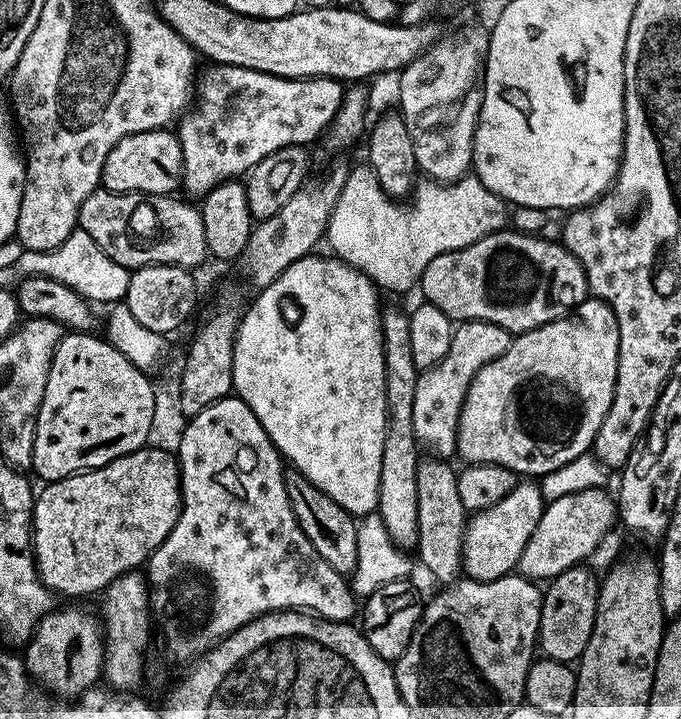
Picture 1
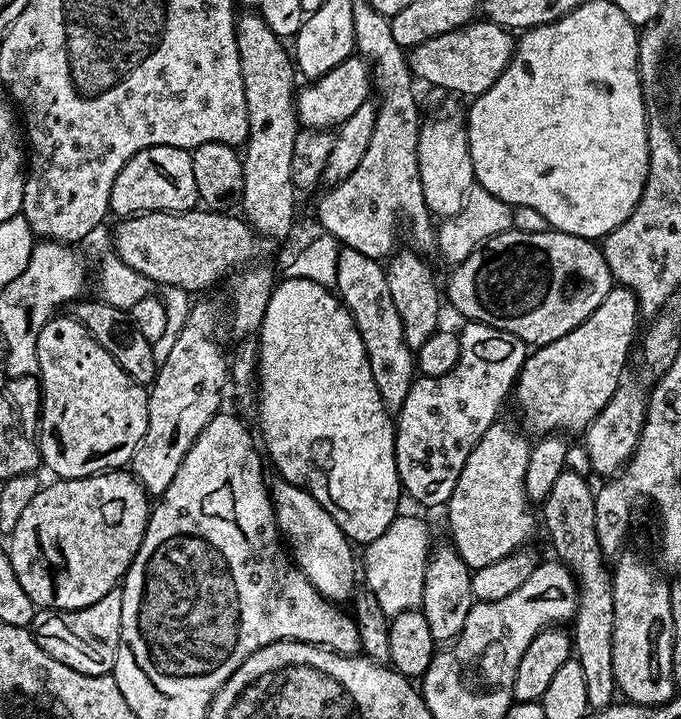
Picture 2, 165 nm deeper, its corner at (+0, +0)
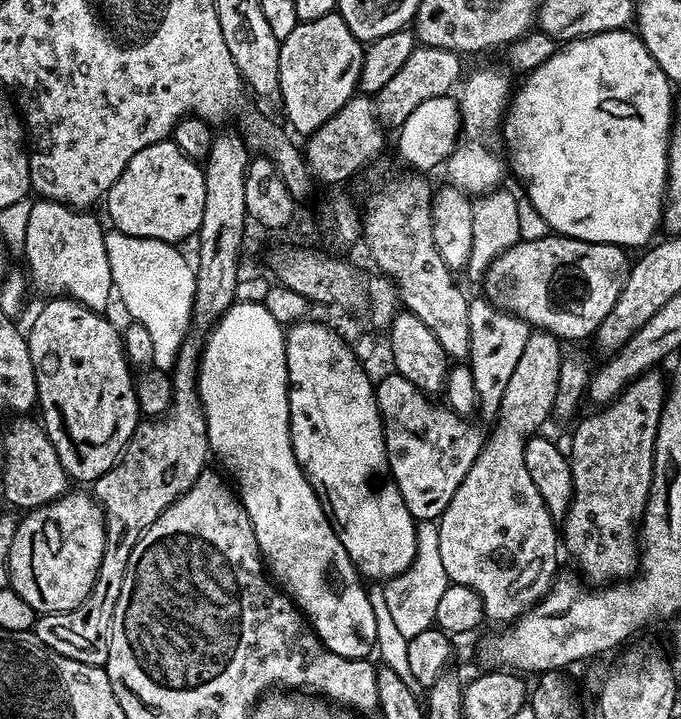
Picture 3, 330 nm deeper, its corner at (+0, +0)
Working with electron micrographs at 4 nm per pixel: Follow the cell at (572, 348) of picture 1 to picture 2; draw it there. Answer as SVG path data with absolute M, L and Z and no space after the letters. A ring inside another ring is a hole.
M614 286L608 291L606 298L602 298L602 306L598 306L598 310L594 310L594 314L586 318L586 322L574 326L570 334L562 334L562 338L554 338L554 342L539 345L535 350L529 351L524 359L524 365L516 375L514 385L514 400L516 396L516 408L520 411L519 423L523 431L536 438L559 432L583 433L588 424L600 413L602 406L610 402L614 390L620 384L621 376L625 375L627 368L624 367L630 364L630 357L638 340L636 323L641 323L641 320L636 295L629 288Z

